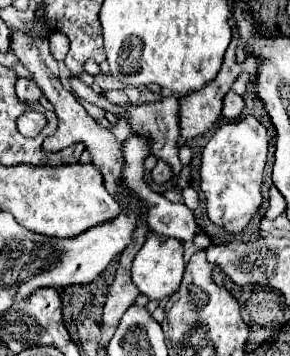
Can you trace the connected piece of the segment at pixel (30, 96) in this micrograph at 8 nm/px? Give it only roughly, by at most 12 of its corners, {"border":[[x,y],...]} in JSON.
{"border":[[32,79],[16,81],[22,101],[38,101],[42,91]]}

